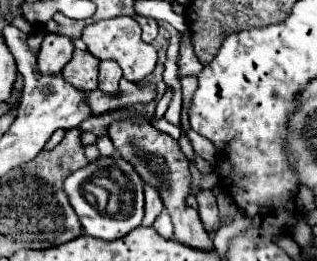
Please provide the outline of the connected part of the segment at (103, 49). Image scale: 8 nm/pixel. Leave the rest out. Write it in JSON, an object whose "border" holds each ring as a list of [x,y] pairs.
{"border":[[[114,17],[108,21],[96,21],[84,29],[84,43],[88,45],[88,51],[98,59],[114,59],[124,71],[124,77],[128,81],[142,81],[148,77],[156,65],[156,49],[140,39],[140,25],[130,17]]]}

